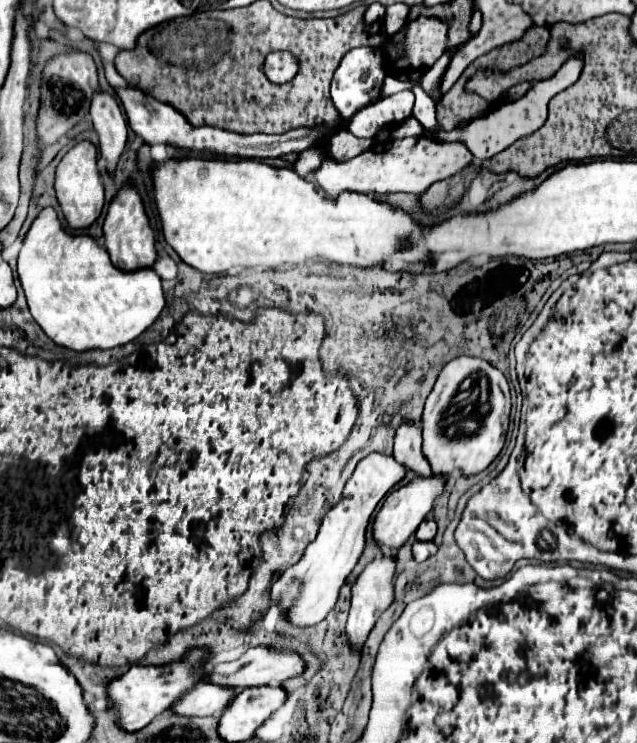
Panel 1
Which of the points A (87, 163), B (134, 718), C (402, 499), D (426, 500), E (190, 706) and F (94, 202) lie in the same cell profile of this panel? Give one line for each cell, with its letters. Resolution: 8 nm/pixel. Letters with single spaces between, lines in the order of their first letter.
A F
B
C D
E

